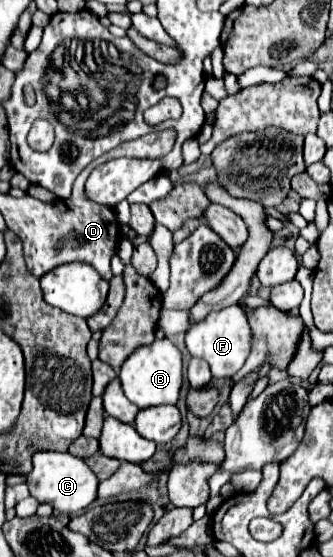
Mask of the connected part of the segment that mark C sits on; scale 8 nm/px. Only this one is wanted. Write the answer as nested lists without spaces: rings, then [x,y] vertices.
[[[41,451],[33,455],[33,471],[27,475],[27,485],[39,503],[49,503],[61,513],[79,513],[97,499],[99,479],[89,469],[89,465],[83,463],[83,459],[73,457],[71,453]]]

